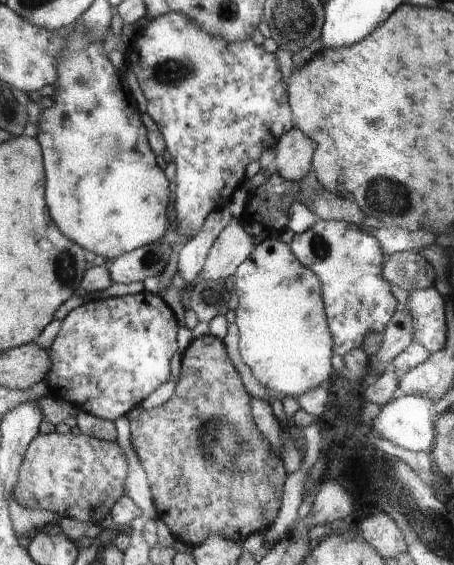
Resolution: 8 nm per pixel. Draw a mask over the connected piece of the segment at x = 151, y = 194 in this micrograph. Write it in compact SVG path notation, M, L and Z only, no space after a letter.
M75 22L74 32L66 37L66 50L64 56L60 56L59 81L55 85L56 93L54 94L54 106L52 108L42 108L41 117L39 119L38 134L35 137L40 144L44 146L44 168L46 168L46 204L48 210L52 214L52 218L56 218L56 226L60 226L60 230L64 230L64 234L68 234L68 238L72 238L74 242L80 242L80 246L84 246L84 250L93 252L106 258L107 262L112 262L116 258L122 257L124 252L131 252L144 247L144 244L150 244L154 240L162 240L168 230L168 180L164 176L164 172L158 168L156 164L156 156L150 150L150 139L148 138L147 128L144 126L143 120L140 120L141 112L136 112L136 100L130 92L130 88L126 86L126 80L122 80L122 76L118 74L118 70L112 66L110 59L103 53L103 41L98 40L96 36L92 36L88 32L88 28L82 22Z

